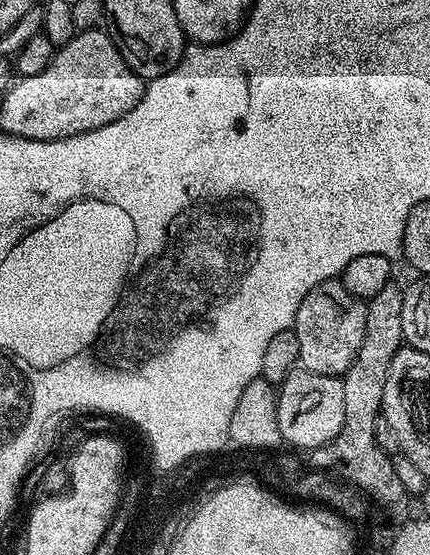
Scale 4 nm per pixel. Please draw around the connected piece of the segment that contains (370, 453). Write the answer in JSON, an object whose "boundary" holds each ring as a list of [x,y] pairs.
{"boundary":[[[390,284],[383,288],[374,298],[368,299],[365,315],[367,324],[363,332],[363,344],[351,364],[351,368],[343,376],[343,428],[339,428],[339,436],[333,442],[312,451],[316,465],[322,471],[332,471],[336,477],[357,482],[373,497],[389,506],[389,515],[397,515],[399,520],[406,517],[411,495],[399,481],[394,459],[379,448],[375,440],[375,424],[382,417],[383,384],[387,384],[387,368],[391,368],[391,360],[395,352],[403,345],[403,300],[402,287]]]}

